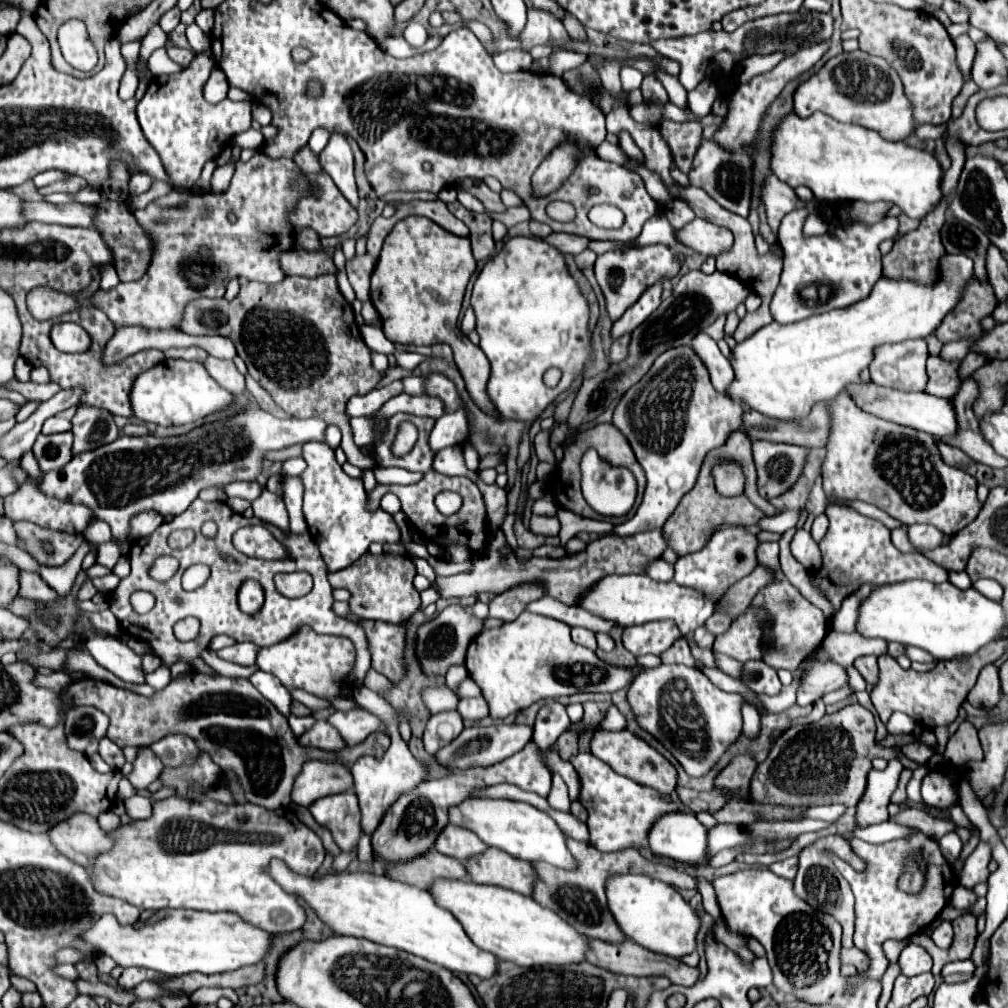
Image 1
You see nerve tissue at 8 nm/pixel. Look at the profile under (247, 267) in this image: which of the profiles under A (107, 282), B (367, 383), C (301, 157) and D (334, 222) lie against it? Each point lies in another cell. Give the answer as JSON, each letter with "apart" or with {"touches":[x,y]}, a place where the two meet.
{"A":{"touches":[111,288]},"B":{"touches":[196,299]},"C":{"touches":[299,166]},"D":{"touches":[299,201]}}

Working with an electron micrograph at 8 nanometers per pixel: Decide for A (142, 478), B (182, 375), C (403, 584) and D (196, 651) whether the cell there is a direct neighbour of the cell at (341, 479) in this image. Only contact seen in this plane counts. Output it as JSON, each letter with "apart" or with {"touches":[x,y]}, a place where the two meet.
{"A":{"touches":[314,440]},"B":"apart","C":{"touches":[348,565]},"D":{"touches":[318,549]}}

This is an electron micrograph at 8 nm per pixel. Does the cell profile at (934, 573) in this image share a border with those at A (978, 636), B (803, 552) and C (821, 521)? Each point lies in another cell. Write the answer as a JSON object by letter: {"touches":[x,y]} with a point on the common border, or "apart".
{"A":{"touches":[910,579]},"B":{"touches":[820,556]},"C":{"touches":[827,527]}}

